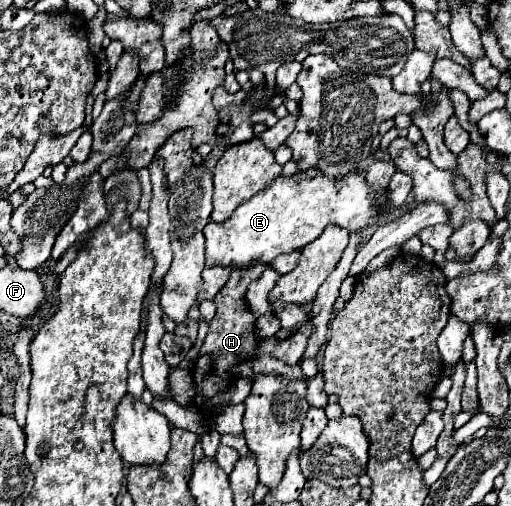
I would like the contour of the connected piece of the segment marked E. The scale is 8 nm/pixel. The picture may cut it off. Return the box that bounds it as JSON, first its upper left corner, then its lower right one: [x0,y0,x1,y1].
[203,169,387,269]

